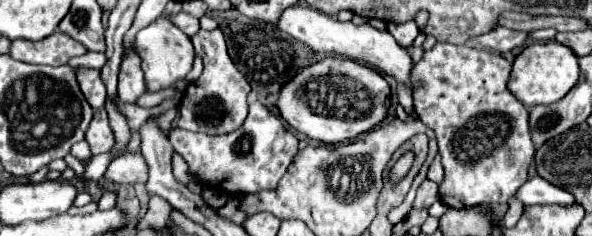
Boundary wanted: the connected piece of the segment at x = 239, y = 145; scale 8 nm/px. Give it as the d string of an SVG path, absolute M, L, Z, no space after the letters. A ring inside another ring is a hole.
M253 102L243 126L225 136L209 136L175 128L171 130L169 140L187 162L189 172L209 188L217 188L227 194L257 194L261 190L271 190L279 184L287 166L295 158L299 142L285 124L273 122L273 118L265 118L263 110L263 104ZM257 118L261 118L259 128Z

